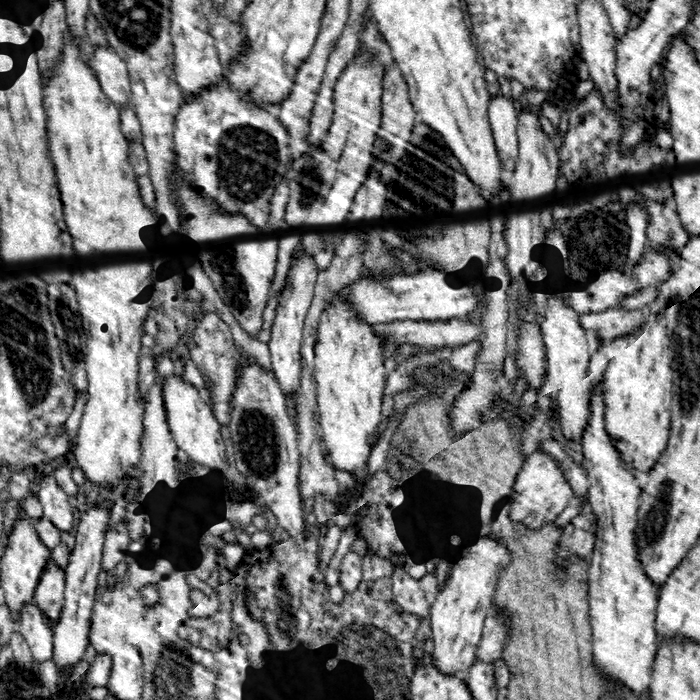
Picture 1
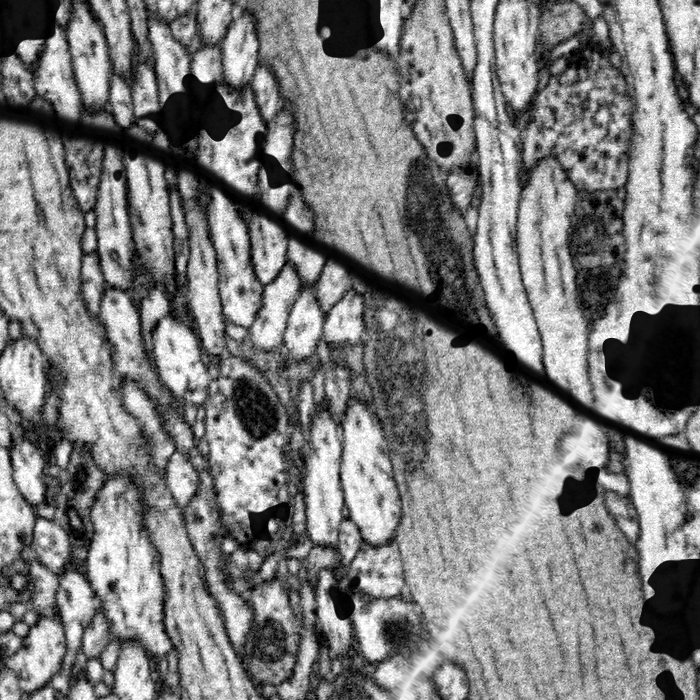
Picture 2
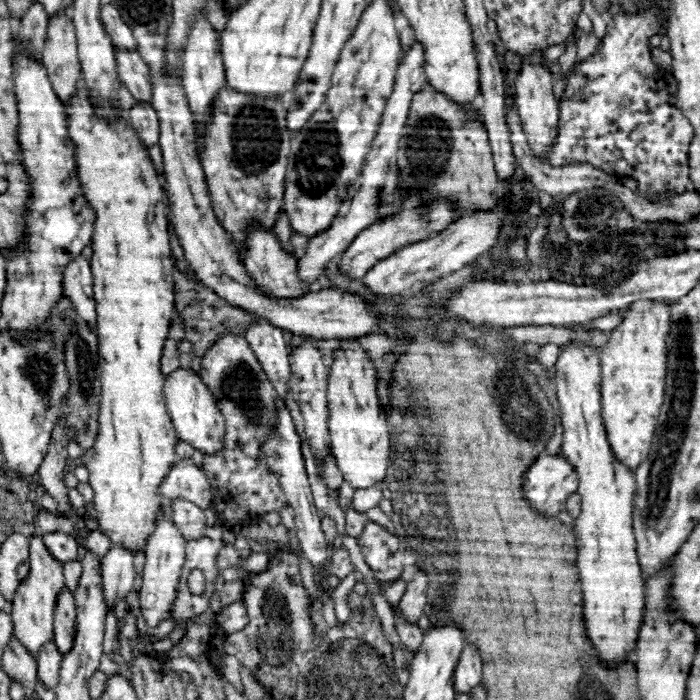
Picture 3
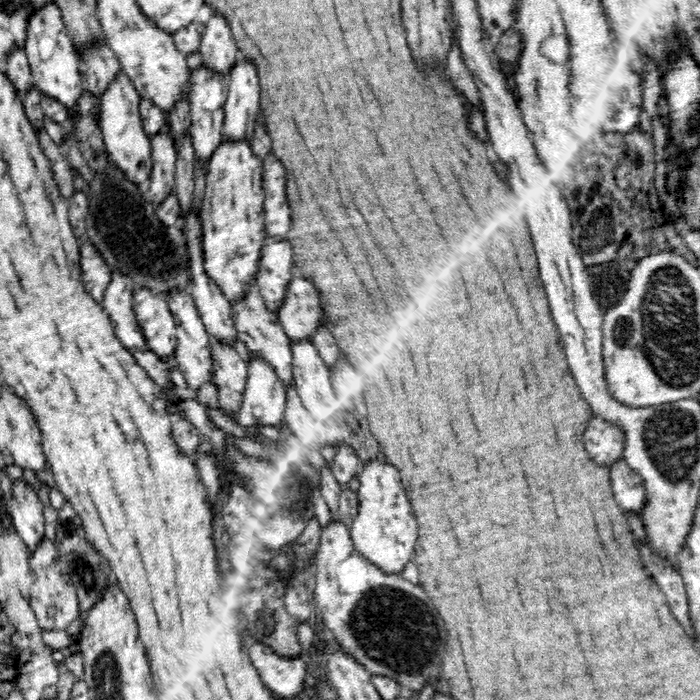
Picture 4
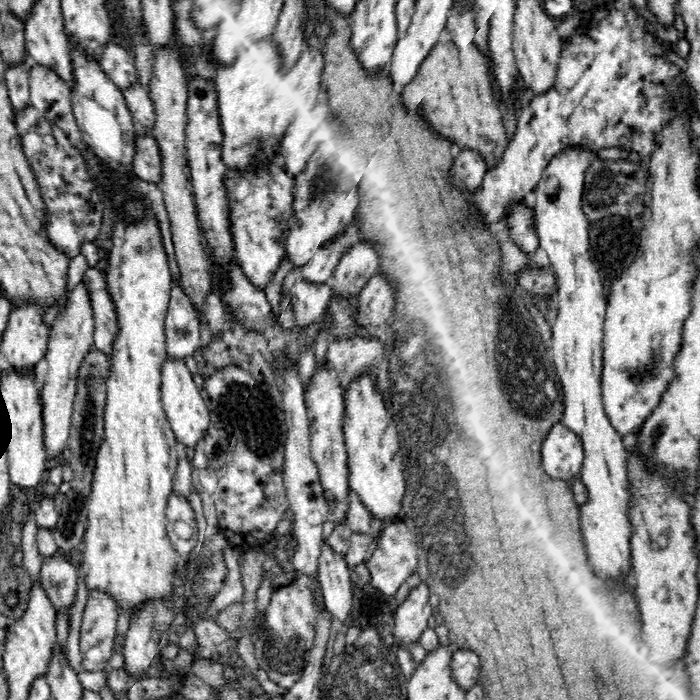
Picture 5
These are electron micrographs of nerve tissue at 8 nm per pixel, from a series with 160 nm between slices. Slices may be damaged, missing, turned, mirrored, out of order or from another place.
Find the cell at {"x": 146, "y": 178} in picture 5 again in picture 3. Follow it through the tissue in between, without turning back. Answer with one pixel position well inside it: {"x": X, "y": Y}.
{"x": 144, "y": 118}

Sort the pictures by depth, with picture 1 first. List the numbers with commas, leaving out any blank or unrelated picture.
1, 3, 5, 2, 4

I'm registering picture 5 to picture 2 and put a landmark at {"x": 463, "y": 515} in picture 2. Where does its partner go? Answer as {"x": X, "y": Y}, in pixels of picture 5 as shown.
{"x": 474, "y": 510}

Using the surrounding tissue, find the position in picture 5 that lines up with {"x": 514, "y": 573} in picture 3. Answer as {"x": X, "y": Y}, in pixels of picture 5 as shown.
{"x": 528, "y": 560}

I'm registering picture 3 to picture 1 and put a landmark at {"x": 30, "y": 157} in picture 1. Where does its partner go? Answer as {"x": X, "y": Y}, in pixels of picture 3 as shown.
{"x": 37, "y": 129}

